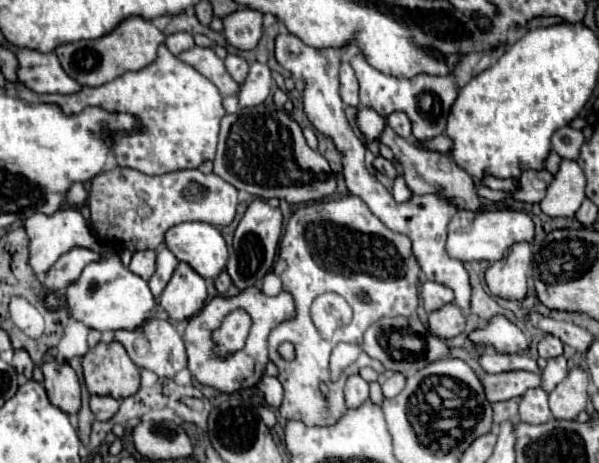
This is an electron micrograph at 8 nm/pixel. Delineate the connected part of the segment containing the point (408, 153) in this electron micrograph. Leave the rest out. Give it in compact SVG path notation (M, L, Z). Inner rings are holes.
M385 123L385 129L383 129L379 141L385 143L387 147L391 147L395 159L399 159L401 175L405 177L405 183L411 189L411 193L415 193L415 195L435 193L439 197L447 197L459 209L467 209L467 211L479 211L481 209L481 203L479 203L479 197L475 193L475 185L473 185L471 175L467 171L463 171L461 167L457 167L457 163L449 155L441 155L435 151L427 151L427 149L411 145L407 139L401 139L389 127L389 123Z

